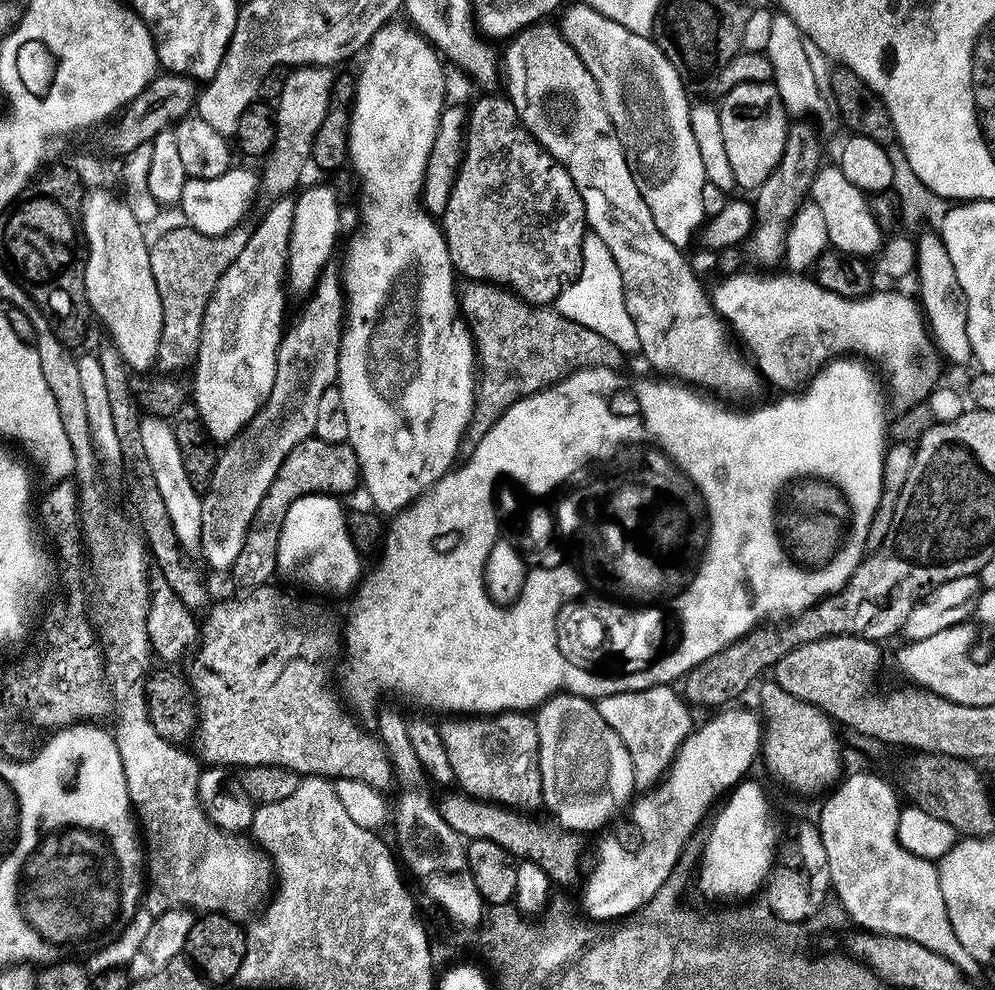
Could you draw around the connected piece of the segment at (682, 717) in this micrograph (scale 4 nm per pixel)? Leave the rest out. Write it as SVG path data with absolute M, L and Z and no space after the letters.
M655 684L652 688L637 692L619 692L599 697L595 701L598 714L622 738L634 766L634 778L639 789L647 790L660 783L668 767L676 757L676 751L686 737L694 731L693 709L679 691L667 684Z

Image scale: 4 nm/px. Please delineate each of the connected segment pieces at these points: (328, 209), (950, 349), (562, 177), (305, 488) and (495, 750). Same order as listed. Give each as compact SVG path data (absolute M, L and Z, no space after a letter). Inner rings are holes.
M308 188L296 196L294 218L288 243L286 284L289 289L308 294L320 280L332 251L336 248L336 235L340 232L340 204L335 188ZM312 288L312 289L311 289Z
M935 231L924 233L915 241L915 245L914 279L920 283L918 303L926 317L931 335L947 363L948 360L952 364L969 363L972 360L972 347L970 334L966 334L968 307L966 294L962 294L962 286L958 286L958 274L954 274L954 262L950 262L950 254L946 254L946 246Z
M484 96L476 105L472 112L466 116L466 135L462 140L462 159L460 169L456 171L456 181L450 190L450 198L446 202L446 210L442 217L442 227L446 246L450 254L450 262L453 269L461 277L468 280L483 280L489 284L499 284L501 288L507 288L508 291L516 293L521 300L527 300L530 304L548 306L555 301L562 289L567 288L576 275L582 270L582 246L586 229L584 229L584 208L586 201L576 189L575 182L570 178L567 168L561 166L540 143L527 132L520 122L520 115L516 113L511 100L500 96Z
M318 439L303 440L286 454L286 462L278 466L278 474L274 474L274 482L270 482L270 490L266 490L266 498L262 498L262 506L258 506L252 527L248 529L242 550L232 563L230 575L236 579L240 590L263 588L273 575L277 575L276 559L278 558L278 538L282 534L282 522L286 518L286 510L298 502L303 496L319 496L327 494L337 498L343 492L352 492L361 483L360 463L354 454L352 445L345 442L322 442Z
M497 712L483 718L444 718L438 727L442 734L442 746L446 746L446 758L450 758L450 770L454 770L454 781L459 791L476 800L488 800L517 810L544 808L542 774L540 773L540 747L538 726L528 712Z

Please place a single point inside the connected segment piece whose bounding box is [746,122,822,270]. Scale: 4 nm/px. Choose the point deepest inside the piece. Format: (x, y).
(788, 186)

